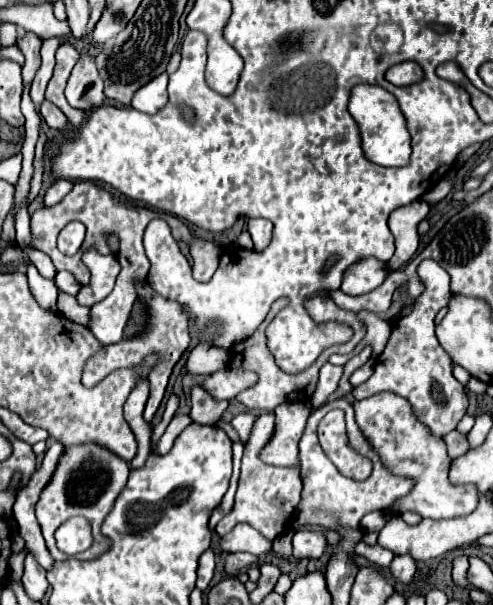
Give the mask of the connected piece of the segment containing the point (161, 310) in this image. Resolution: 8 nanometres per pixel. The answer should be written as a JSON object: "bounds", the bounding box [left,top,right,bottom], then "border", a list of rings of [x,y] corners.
{"bounds":[82,284,190,422],"border":[[[140,284],[138,286],[138,296],[144,298],[148,310],[150,310],[150,324],[146,328],[146,332],[142,336],[136,336],[132,340],[122,340],[118,344],[112,344],[104,350],[100,350],[100,354],[96,354],[94,358],[90,358],[90,362],[84,368],[84,378],[82,382],[86,386],[94,386],[96,382],[100,382],[104,376],[119,368],[138,368],[146,356],[160,356],[160,362],[150,370],[148,378],[150,378],[150,394],[146,402],[146,410],[144,410],[144,420],[152,422],[162,398],[164,398],[164,390],[168,384],[168,378],[172,374],[174,364],[180,360],[182,352],[188,348],[190,344],[190,334],[188,334],[188,314],[182,310],[180,304],[170,302],[160,298],[158,294],[154,294],[154,290],[148,284]]]}

